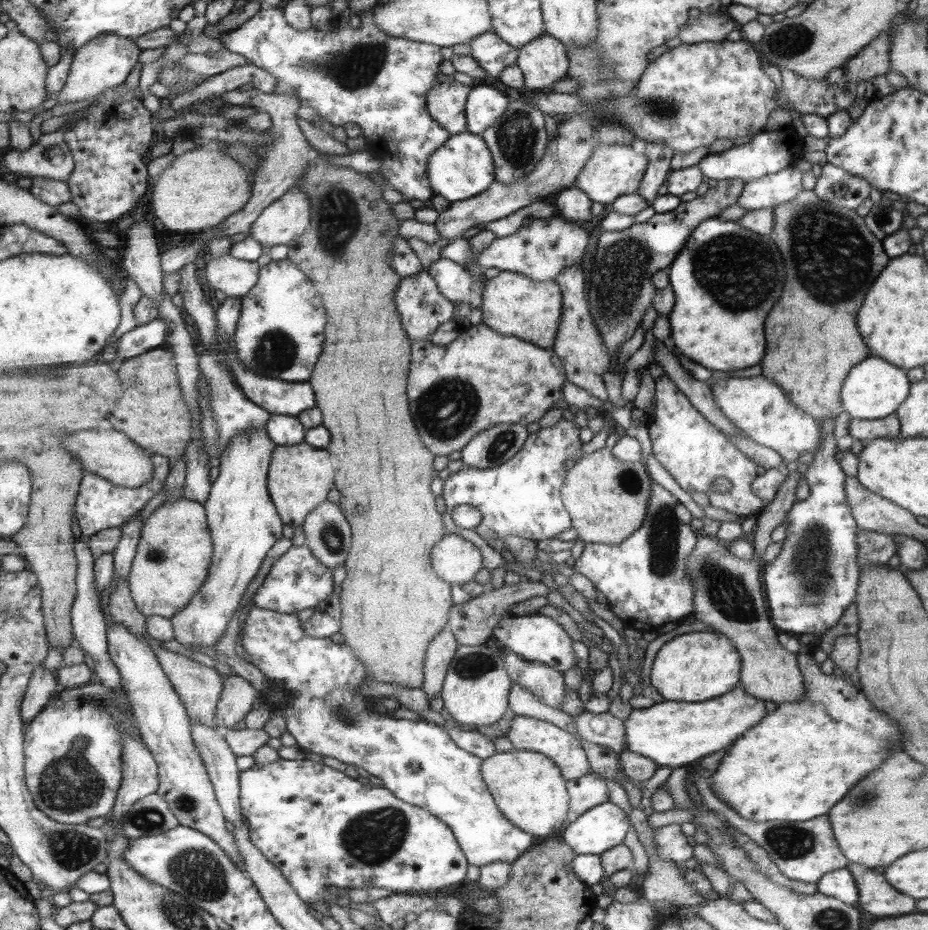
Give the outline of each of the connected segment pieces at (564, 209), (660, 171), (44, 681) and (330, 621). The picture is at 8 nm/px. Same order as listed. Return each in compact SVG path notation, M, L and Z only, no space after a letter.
M577 187L566 188L555 195L553 200L558 215L587 226L588 230L593 228L592 211L590 211L592 200L583 190Z
M646 143L646 155L649 158L648 170L644 174L642 184L639 186L639 195L648 202L658 197L658 188L666 184L671 171L671 160L675 156L675 150L666 145Z
M38 666L36 671L32 673L27 694L22 702L20 718L23 718L24 722L30 724L38 716L37 714L40 714L46 708L46 704L49 704L48 700L57 691L56 684L58 682L56 682L52 673L50 670L44 670L44 666Z
M336 595L320 602L313 610L312 617L303 622L304 632L314 637L329 637L340 631L340 598Z

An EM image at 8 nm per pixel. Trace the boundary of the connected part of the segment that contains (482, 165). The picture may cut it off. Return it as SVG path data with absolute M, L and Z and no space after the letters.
M464 132L450 136L450 140L429 158L428 182L436 195L446 197L449 202L458 202L484 193L495 183L495 164L486 140L478 134Z

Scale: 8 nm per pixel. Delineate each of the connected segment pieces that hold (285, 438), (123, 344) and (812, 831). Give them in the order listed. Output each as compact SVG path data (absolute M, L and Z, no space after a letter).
M271 414L265 426L276 445L293 446L304 443L307 428L295 416Z
M156 317L148 324L138 325L122 335L118 341L117 354L126 360L156 349L167 339L167 332L169 324L164 319Z
M700 775L695 776L695 785L698 788L702 802L712 811L731 824L738 832L745 834L750 840L756 842L770 855L780 871L788 878L806 884L817 884L825 874L844 869L849 865L849 860L836 842L834 828L827 816L816 817L804 822L754 822L742 818L728 805L723 803L711 791L709 779Z

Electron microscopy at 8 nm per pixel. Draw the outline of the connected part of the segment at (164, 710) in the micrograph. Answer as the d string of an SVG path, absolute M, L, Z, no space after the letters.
M112 621L108 622L108 653L112 663L116 663L121 678L121 687L134 714L136 727L148 750L159 763L159 789L169 809L176 815L178 824L203 831L232 858L236 867L244 870L241 854L235 845L233 832L226 829L227 817L216 798L215 787L206 764L200 758L192 738L192 719L183 699L175 690L174 684L160 667L156 652L143 636L136 636L126 627Z

